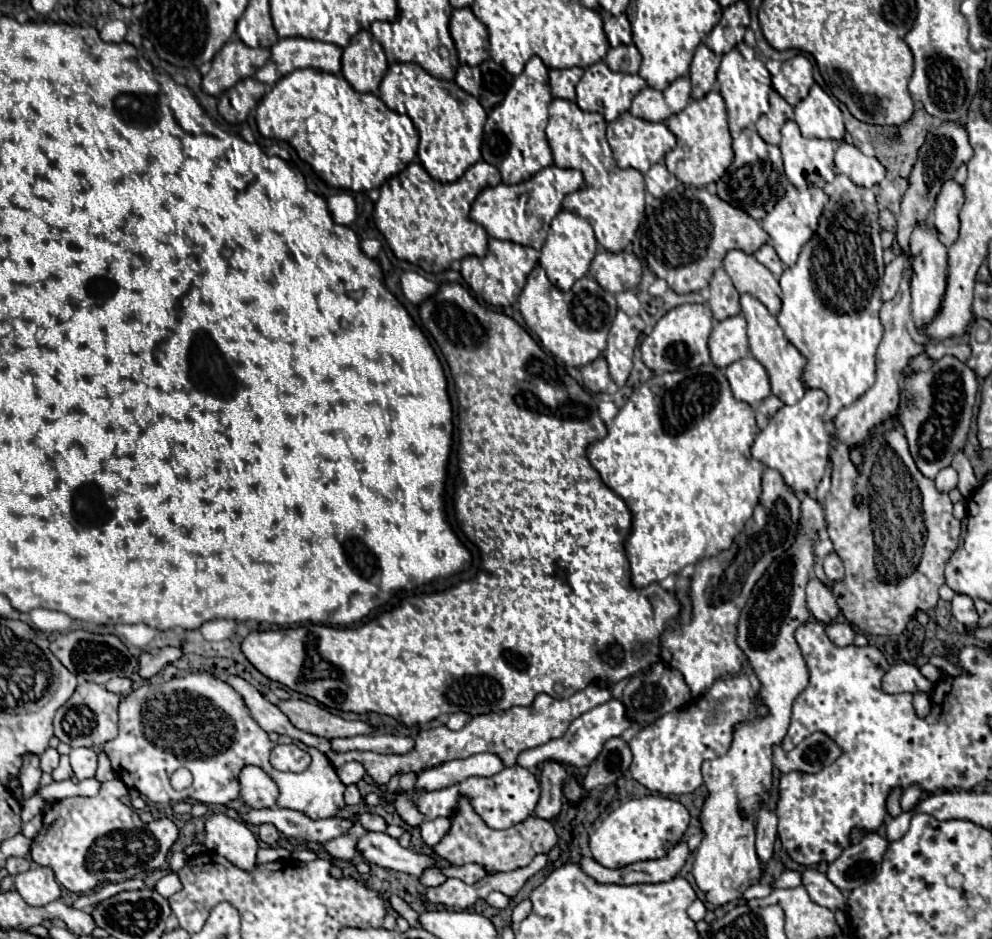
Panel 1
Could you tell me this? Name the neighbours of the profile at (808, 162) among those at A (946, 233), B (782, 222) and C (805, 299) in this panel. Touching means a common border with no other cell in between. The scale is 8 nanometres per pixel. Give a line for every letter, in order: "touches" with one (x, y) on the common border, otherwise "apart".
A: apart
B: touches (806, 187)
C: touches (831, 181)

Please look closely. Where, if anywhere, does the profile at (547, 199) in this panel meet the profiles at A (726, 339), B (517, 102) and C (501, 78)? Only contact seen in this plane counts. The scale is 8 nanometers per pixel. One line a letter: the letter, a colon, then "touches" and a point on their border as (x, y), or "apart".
A: apart
B: touches (529, 178)
C: apart

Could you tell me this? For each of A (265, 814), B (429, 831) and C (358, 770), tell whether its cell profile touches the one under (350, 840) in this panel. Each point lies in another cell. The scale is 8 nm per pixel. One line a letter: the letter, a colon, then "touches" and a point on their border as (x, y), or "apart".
A: touches (339, 836)
B: apart
C: apart

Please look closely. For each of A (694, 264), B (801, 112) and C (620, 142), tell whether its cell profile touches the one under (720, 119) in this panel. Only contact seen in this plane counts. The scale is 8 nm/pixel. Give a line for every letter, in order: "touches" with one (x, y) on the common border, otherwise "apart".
A: touches (694, 186)
B: apart
C: touches (675, 139)

